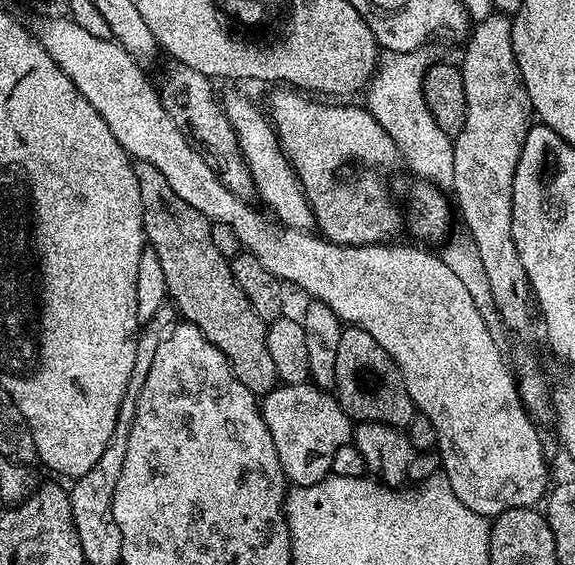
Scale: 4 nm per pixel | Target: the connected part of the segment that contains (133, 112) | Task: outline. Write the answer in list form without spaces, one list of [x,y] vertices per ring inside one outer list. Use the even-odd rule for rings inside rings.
[[[68,16],[42,18],[38,22],[38,27],[33,27],[32,33],[37,38],[38,43],[48,52],[48,56],[52,56],[52,60],[56,60],[58,67],[70,77],[72,84],[76,84],[76,88],[82,93],[84,100],[88,100],[88,104],[92,104],[92,108],[96,108],[96,112],[100,112],[100,116],[106,121],[108,128],[112,128],[112,136],[116,136],[116,140],[123,146],[131,159],[152,164],[152,168],[156,168],[156,172],[162,173],[164,180],[168,180],[168,185],[175,190],[176,196],[180,196],[180,200],[185,200],[188,204],[192,204],[192,208],[196,208],[196,212],[200,212],[205,218],[209,218],[211,222],[228,224],[228,228],[232,228],[232,232],[236,232],[236,236],[242,245],[242,250],[254,254],[256,260],[260,260],[260,264],[264,264],[264,268],[268,268],[268,272],[272,272],[272,276],[281,278],[283,283],[290,285],[291,282],[292,285],[299,286],[307,294],[305,296],[307,299],[322,302],[328,308],[332,308],[332,312],[336,312],[336,316],[346,326],[364,328],[364,332],[368,332],[368,336],[372,336],[372,340],[376,340],[376,344],[380,344],[380,348],[384,348],[384,352],[388,352],[388,356],[392,356],[396,368],[400,368],[402,378],[406,382],[408,396],[412,396],[415,411],[428,416],[428,420],[432,420],[432,428],[436,428],[438,433],[436,450],[440,455],[441,473],[448,480],[448,484],[452,484],[452,492],[456,492],[456,496],[460,496],[460,501],[467,508],[472,508],[472,512],[477,514],[497,516],[508,512],[508,508],[537,507],[547,497],[548,487],[551,482],[549,476],[546,475],[546,454],[542,451],[542,438],[538,435],[539,427],[534,419],[522,407],[522,401],[518,395],[515,371],[512,369],[507,355],[506,358],[502,355],[503,347],[492,336],[492,332],[488,332],[488,324],[484,324],[484,319],[480,316],[480,312],[476,312],[476,304],[472,304],[472,296],[464,289],[464,283],[453,274],[452,268],[448,268],[448,264],[444,264],[441,256],[437,253],[429,254],[428,251],[421,250],[421,248],[426,248],[418,244],[410,244],[414,246],[394,246],[398,244],[341,246],[335,242],[328,242],[317,233],[308,230],[292,230],[288,226],[275,224],[273,221],[270,221],[271,223],[268,222],[266,220],[267,215],[265,213],[262,215],[260,211],[253,210],[250,207],[251,203],[247,199],[237,198],[235,194],[228,192],[228,188],[224,188],[224,184],[220,180],[217,170],[211,166],[210,160],[205,158],[202,151],[183,134],[181,128],[176,124],[176,120],[172,120],[172,116],[168,116],[168,112],[162,103],[159,87],[155,83],[153,86],[150,83],[149,76],[142,71],[145,70],[143,63],[131,56],[119,42],[114,41],[111,37],[92,36],[85,28],[80,28],[80,24],[76,24]]]

